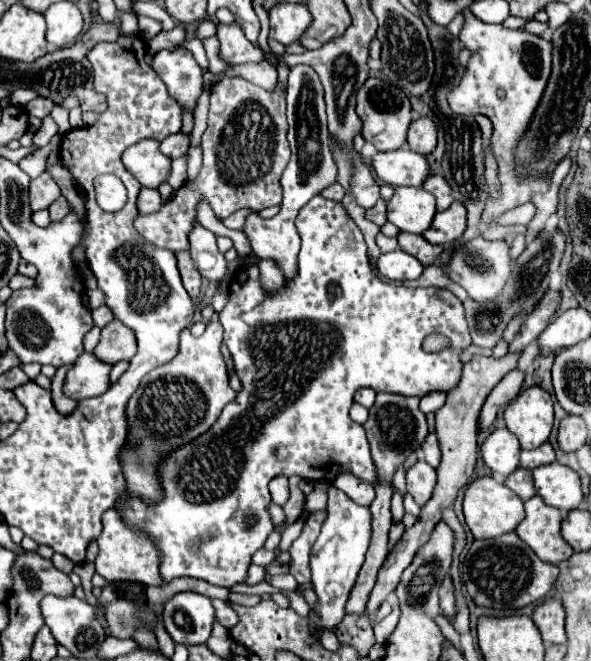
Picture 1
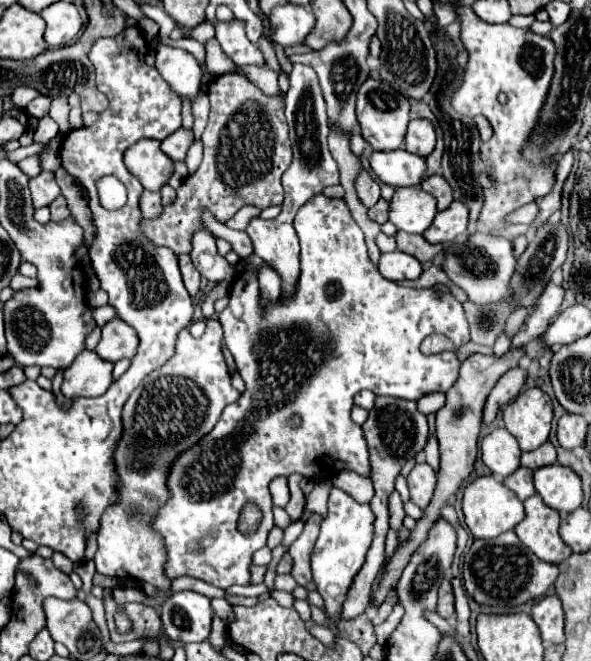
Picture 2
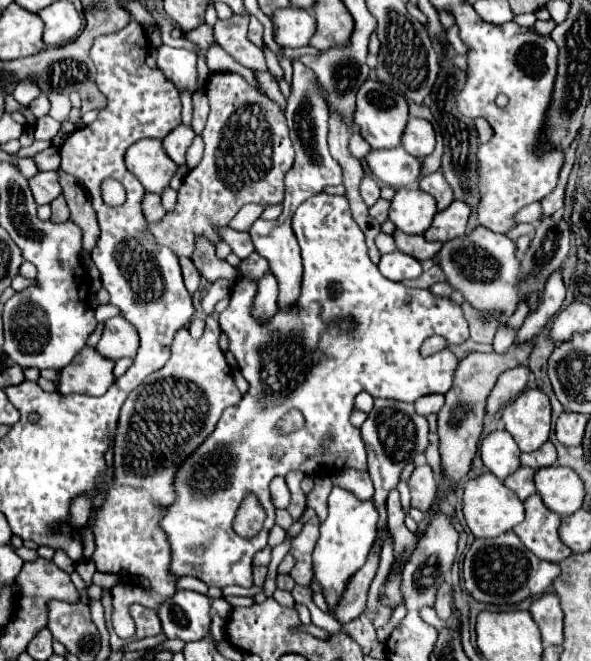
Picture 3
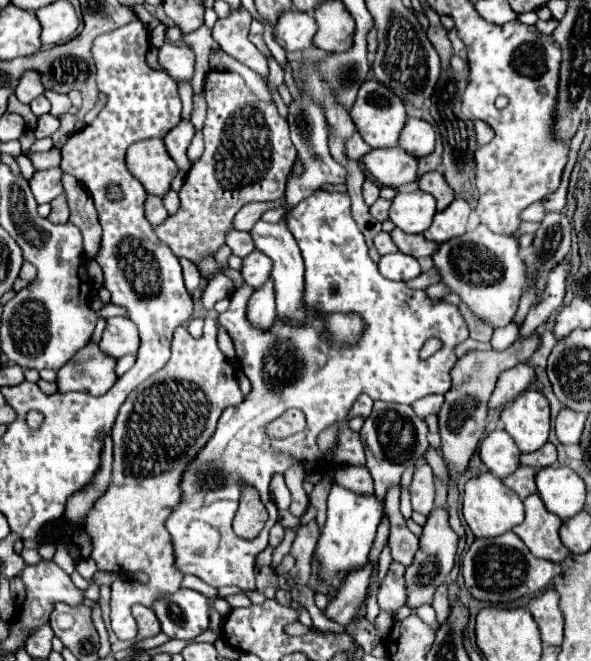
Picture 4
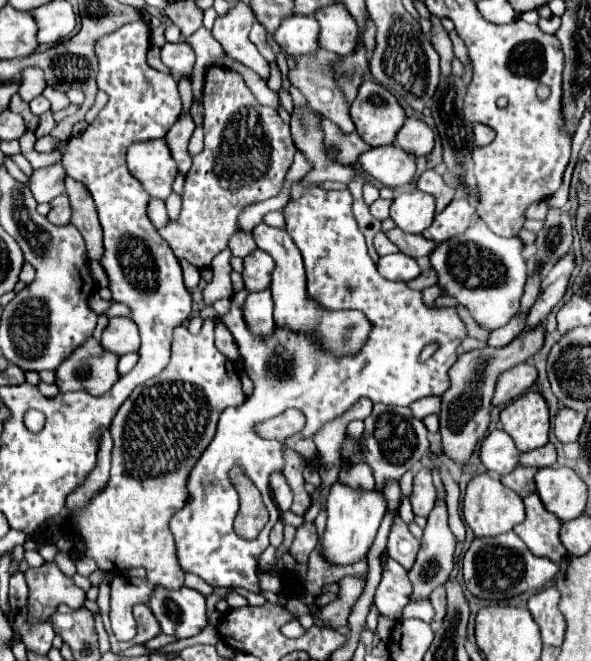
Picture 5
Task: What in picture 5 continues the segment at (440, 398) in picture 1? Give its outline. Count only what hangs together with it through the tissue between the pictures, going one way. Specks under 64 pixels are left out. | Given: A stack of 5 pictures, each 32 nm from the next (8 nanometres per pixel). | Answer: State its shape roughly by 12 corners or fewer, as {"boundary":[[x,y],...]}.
{"boundary":[[438,396],[412,402],[410,410],[420,420],[440,412]]}

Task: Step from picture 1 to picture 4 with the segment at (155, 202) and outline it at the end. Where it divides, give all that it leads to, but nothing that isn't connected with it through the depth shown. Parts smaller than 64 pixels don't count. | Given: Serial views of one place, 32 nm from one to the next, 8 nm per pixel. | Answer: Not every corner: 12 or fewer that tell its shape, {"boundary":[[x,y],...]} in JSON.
{"boundary":[[148,196],[146,218],[152,226],[164,224],[168,212],[162,198]]}

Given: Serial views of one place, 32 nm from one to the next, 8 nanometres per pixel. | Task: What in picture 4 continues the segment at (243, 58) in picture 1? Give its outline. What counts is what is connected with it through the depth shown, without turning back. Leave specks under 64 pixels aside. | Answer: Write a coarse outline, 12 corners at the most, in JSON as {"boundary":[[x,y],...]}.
{"boundary":[[244,6],[218,18],[212,36],[226,54],[260,76],[266,58],[248,40]]}

